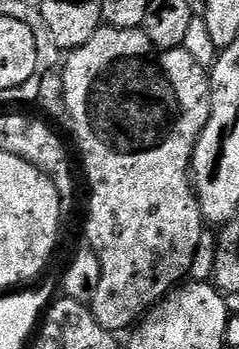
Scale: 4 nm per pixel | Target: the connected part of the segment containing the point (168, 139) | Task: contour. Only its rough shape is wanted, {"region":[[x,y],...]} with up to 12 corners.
{"region":[[102,25],[63,59],[93,196],[91,310],[190,274],[209,75]]}

